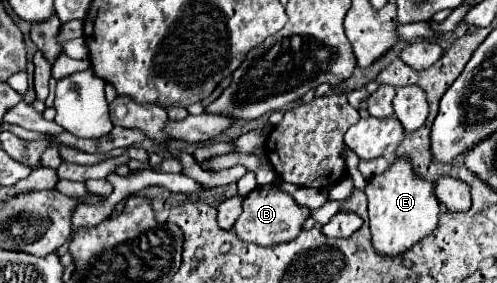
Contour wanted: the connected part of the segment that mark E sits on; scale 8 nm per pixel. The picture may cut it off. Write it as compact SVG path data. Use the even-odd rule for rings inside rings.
M396 159L386 173L372 177L364 191L368 197L372 245L382 257L400 257L436 229L440 203L434 195L434 185L428 185L424 179L420 181L406 159Z

